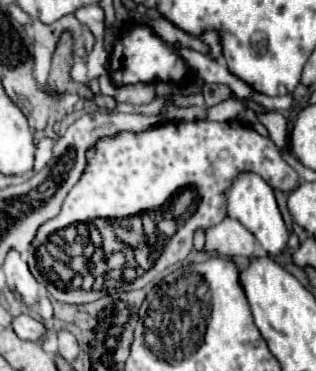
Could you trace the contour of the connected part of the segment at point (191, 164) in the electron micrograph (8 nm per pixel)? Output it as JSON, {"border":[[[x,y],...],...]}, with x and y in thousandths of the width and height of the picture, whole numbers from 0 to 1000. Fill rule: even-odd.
{"border":[[[528,326],[459,358],[377,358],[358,375],[313,380],[288,407],[275,407],[282,445],[250,482],[250,493],[218,515],[193,574],[123,612],[104,650],[104,677],[117,677],[161,628],[193,623],[237,601],[288,601],[294,590],[396,590],[491,558],[522,558],[547,520],[592,504],[617,504],[630,520],[630,547],[617,574],[604,574],[566,623],[528,655],[491,714],[421,757],[415,779],[446,779],[478,763],[535,714],[579,704],[611,677],[611,633],[623,617],[661,617],[718,585],[712,569],[712,515],[737,493],[744,472],[763,461],[807,461],[864,509],[896,520],[927,520],[946,504],[946,472],[902,439],[889,407],[851,369],[826,369],[807,348],[769,337],[763,326],[611,326],[554,332]]]}

